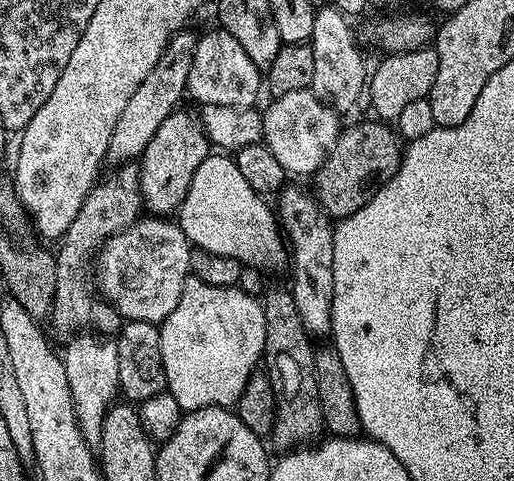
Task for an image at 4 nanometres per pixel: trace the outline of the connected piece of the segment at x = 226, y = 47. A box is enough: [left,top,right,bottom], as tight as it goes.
[186,28,264,107]

